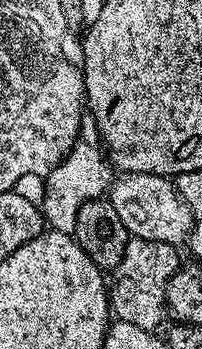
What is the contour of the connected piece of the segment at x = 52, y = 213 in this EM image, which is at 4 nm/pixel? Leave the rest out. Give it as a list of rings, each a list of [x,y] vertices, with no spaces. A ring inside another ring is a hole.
[[[89,112],[83,113],[82,127],[76,144],[72,144],[72,148],[64,156],[64,160],[60,164],[56,164],[56,168],[52,168],[50,174],[45,175],[46,187],[40,209],[45,225],[49,229],[66,230],[68,215],[74,215],[81,203],[91,202],[92,199],[99,197],[98,178],[94,174],[104,173],[106,166],[108,167],[108,158],[100,145],[100,135],[94,123],[94,117]]]

